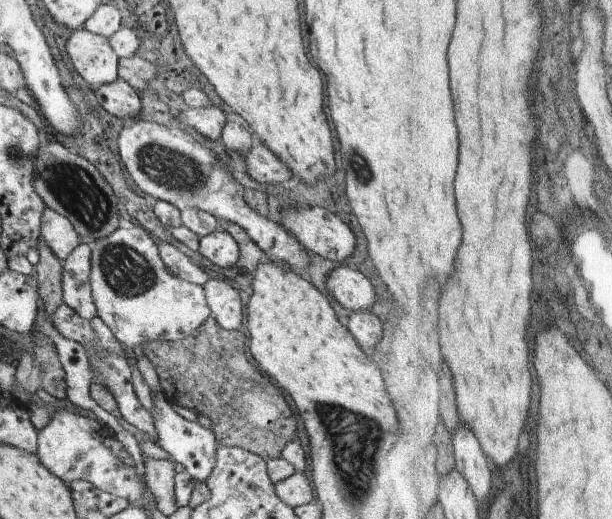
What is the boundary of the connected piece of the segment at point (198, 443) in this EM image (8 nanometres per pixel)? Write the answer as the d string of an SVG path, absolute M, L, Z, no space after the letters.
M151 391L152 412L154 418L154 427L156 428L156 442L160 444L172 457L175 463L184 465L187 472L198 482L205 482L208 479L216 463L216 450L219 442L215 436L212 427L200 425L200 423L191 422L178 415L172 405L168 403L167 397L164 397L163 391Z

